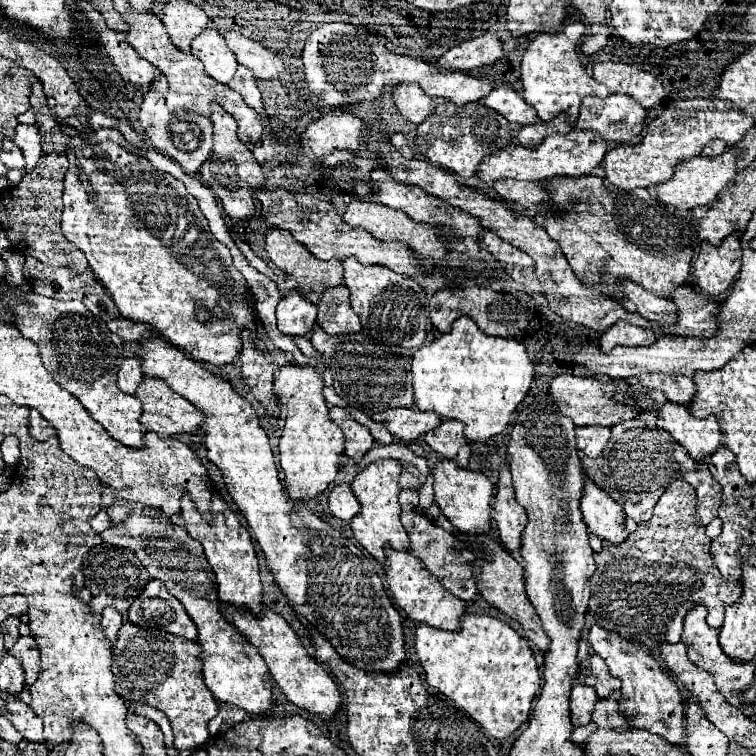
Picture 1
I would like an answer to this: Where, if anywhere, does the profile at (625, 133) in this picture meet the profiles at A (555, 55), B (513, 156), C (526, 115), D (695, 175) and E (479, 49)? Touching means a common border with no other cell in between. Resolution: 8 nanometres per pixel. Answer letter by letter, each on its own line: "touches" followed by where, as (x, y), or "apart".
A: touches (581, 103)
B: touches (595, 132)
C: apart
D: apart
E: apart

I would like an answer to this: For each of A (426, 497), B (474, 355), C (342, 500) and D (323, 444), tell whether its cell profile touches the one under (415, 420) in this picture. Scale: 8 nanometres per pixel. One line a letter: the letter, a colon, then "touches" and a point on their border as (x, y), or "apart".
A: apart
B: touches (429, 410)
C: apart
D: apart

